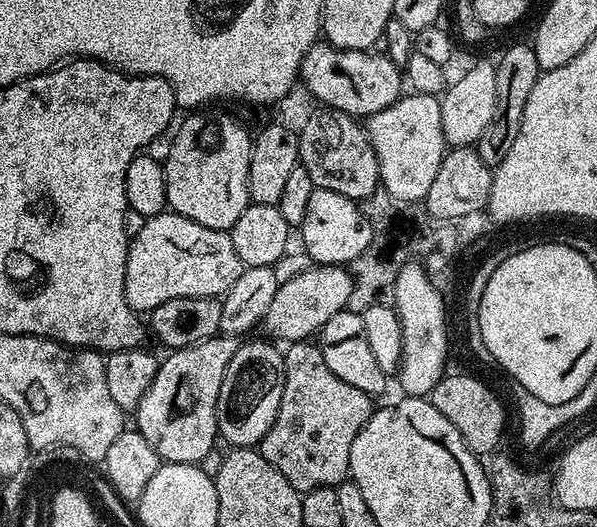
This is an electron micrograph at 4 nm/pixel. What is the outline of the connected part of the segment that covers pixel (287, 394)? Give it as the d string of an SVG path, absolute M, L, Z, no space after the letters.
M314 341L292 342L286 349L282 351L281 408L277 408L277 416L257 449L285 480L289 480L294 490L306 492L313 488L336 487L348 481L349 452L357 432L371 419L372 395L333 376L325 364L323 351Z

